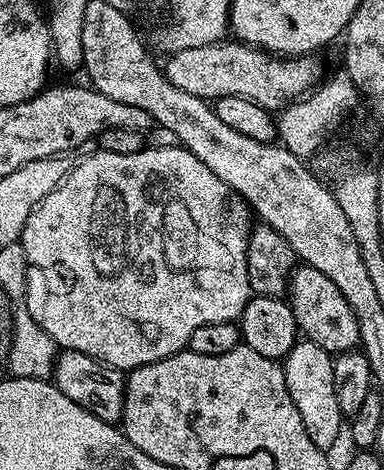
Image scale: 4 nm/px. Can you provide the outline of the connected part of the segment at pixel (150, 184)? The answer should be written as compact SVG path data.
M174 145L175 147L151 147L144 146L143 150L137 153L109 153L98 149L92 150L93 153L88 159L83 159L80 163L76 162L72 166L71 172L65 176L61 183L58 183L45 198L33 209L33 213L29 213L29 221L25 221L25 229L23 230L23 238L21 240L25 257L27 258L27 296L25 300L26 307L32 315L33 320L41 327L55 342L55 346L65 351L76 351L77 353L85 353L94 359L100 359L103 363L107 363L110 367L118 367L120 369L134 369L144 367L150 363L161 361L165 357L175 355L177 352L184 350L188 346L192 334L201 327L201 325L209 325L210 322L229 322L240 318L245 309L248 299L252 298L252 291L249 281L249 273L247 272L247 242L253 228L253 212L230 187L225 185L225 181L221 181L221 177L217 177L217 173L213 173L213 169L209 169L209 165L205 165L197 157L193 157L193 153L189 153L187 148L182 145Z

